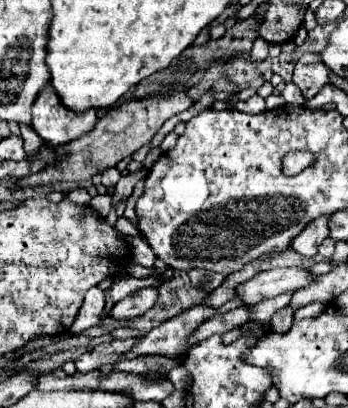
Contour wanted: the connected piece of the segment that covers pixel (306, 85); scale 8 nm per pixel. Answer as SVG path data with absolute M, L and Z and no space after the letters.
M302 54L294 66L294 84L302 90L304 98L314 98L324 84L330 82L330 72L326 70L320 54Z

